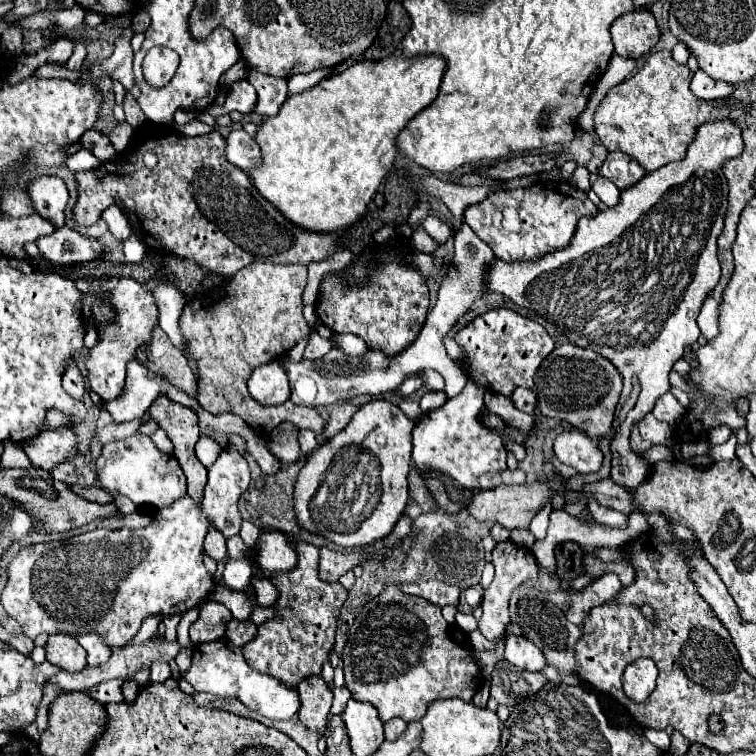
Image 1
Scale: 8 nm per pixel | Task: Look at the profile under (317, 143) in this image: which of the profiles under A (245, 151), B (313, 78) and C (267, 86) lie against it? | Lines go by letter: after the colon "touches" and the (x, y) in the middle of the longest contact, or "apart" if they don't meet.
A: touches (260, 153)
B: touches (310, 87)
C: touches (278, 110)

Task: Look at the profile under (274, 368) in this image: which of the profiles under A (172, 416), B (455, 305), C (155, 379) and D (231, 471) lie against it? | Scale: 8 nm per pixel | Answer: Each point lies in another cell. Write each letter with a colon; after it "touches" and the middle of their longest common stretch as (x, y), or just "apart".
A: apart
B: touches (286, 377)
C: apart
D: apart

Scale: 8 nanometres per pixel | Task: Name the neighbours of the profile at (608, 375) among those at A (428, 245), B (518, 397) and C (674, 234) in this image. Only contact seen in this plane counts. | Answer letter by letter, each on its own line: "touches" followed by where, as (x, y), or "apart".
A: apart
B: touches (535, 398)
C: touches (616, 369)

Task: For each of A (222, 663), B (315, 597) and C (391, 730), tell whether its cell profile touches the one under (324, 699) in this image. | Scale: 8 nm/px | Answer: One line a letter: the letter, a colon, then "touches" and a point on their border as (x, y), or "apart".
A: touches (299, 699)
B: touches (307, 677)
C: apart

